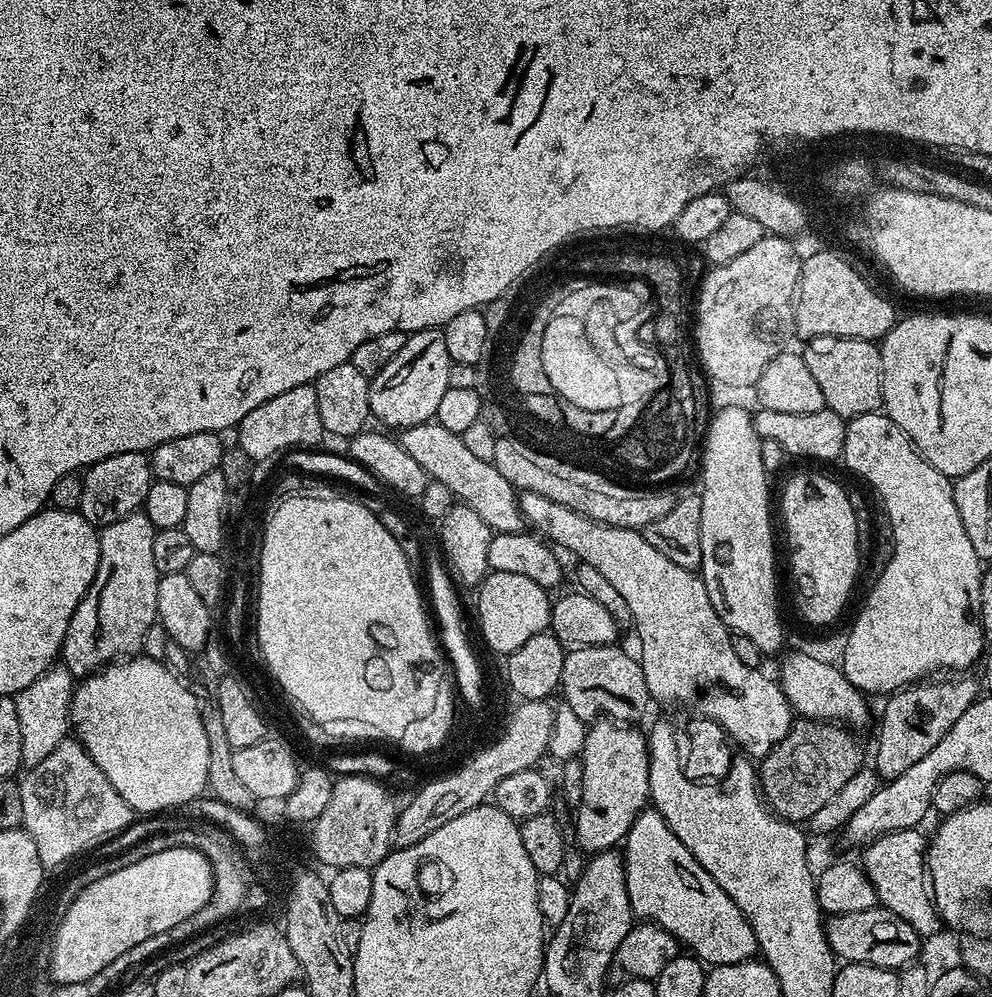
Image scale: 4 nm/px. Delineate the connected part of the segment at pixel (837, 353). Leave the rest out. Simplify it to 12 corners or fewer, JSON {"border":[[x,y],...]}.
{"border":[[815,336],[804,361],[825,408],[845,418],[881,411],[873,341]]}

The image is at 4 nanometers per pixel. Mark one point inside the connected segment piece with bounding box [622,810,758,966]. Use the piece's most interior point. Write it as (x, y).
(666, 885)

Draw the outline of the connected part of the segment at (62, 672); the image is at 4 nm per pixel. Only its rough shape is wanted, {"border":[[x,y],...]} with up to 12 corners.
{"border":[[63,662],[14,699],[22,758],[42,762],[70,732],[74,678]]}

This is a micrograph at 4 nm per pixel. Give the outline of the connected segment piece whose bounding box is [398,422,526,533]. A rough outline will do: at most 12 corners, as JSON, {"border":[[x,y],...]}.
{"border":[[429,422],[400,445],[497,532],[525,531],[520,498],[459,434]]}

